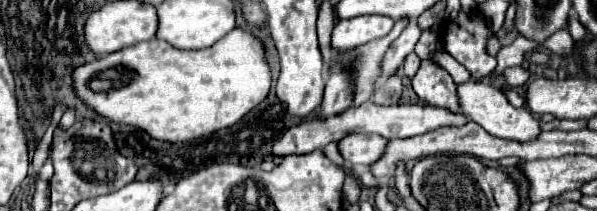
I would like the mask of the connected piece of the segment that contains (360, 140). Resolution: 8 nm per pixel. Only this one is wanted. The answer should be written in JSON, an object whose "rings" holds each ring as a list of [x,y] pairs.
{"rings":[[[350,135],[338,141],[338,151],[346,163],[372,165],[384,153],[386,143],[380,135]]]}

